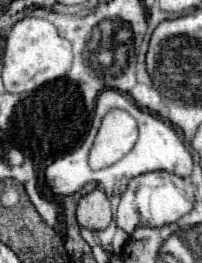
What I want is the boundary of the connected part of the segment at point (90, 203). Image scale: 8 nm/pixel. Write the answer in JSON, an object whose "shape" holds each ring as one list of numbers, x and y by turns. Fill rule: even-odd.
{"shape":[[93,190,79,200,77,222,87,230,105,230,111,222,111,204,103,190]]}

